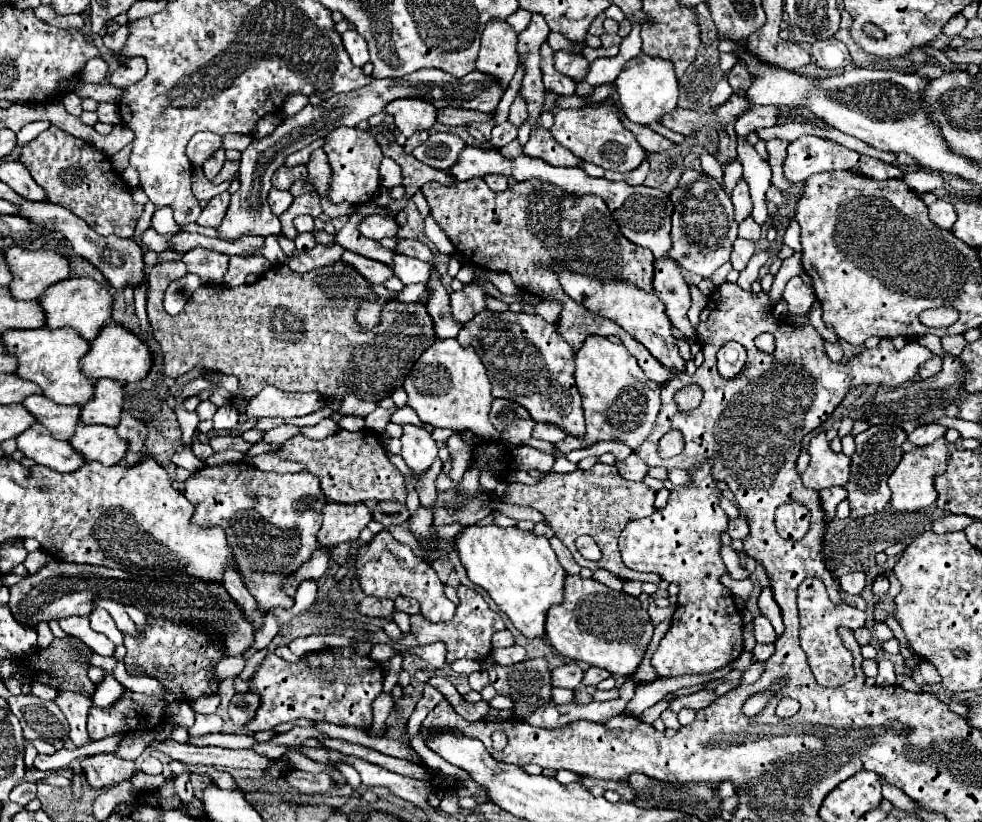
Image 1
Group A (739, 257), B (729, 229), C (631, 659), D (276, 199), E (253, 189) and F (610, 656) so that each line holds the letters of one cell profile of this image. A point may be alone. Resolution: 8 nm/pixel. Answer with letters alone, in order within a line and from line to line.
A
B
C F
D
E

